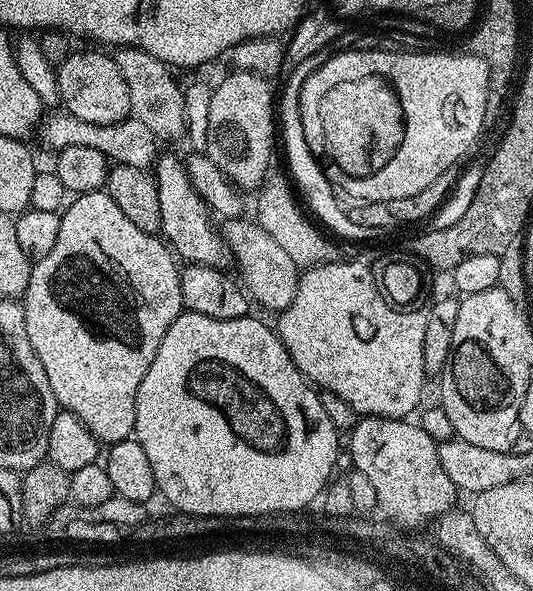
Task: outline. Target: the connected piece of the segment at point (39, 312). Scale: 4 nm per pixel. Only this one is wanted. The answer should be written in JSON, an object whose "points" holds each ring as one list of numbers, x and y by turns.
{"points":[[98,191,95,193,83,193,74,196,72,200,66,204,61,213,61,222,59,223,59,239,55,239,55,247,51,247,51,255,47,255,42,261,36,262,31,271,31,279,27,283,27,291,23,298,23,308,25,318,27,319,27,335,31,338,31,347,35,347,35,355,39,355,39,363,43,363,43,371,47,371,47,383,51,383,51,391,55,391,55,399,58,406,66,413,73,413,87,427,87,431,91,431,91,435,97,437,98,442,112,443,115,441,128,441,134,436,133,428,135,427,135,403,139,395,139,383,143,383,143,375,147,375,147,367,151,367,151,363,155,359,155,351,159,351,159,343,163,343,163,335,167,335,167,331,171,327,171,323,175,323,175,319,183,312,181,303,181,269,179,261,171,252,170,246,166,244,160,236,148,233,147,231,139,231,139,227,135,227,135,223,131,223,131,219,127,219,127,215,123,215,123,211,119,211,115,199,109,197,108,192]]}

